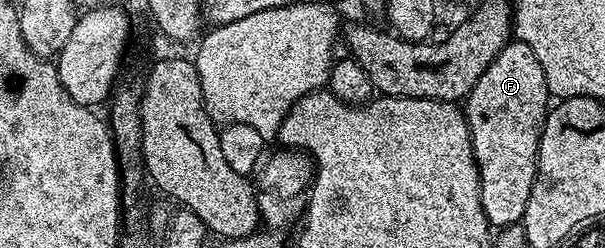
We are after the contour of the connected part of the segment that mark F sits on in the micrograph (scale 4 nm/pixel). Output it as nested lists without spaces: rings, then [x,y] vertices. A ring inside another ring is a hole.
[[[519,40],[509,41],[494,57],[486,72],[478,76],[478,84],[474,84],[462,109],[472,130],[472,147],[480,173],[482,212],[486,212],[488,225],[492,228],[517,225],[523,219],[530,192],[534,188],[536,160],[540,156],[540,133],[544,131],[550,109],[546,76],[542,76],[542,64],[538,64],[530,44],[522,44]]]

